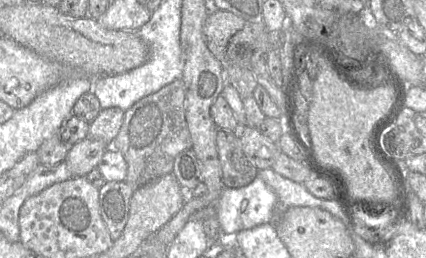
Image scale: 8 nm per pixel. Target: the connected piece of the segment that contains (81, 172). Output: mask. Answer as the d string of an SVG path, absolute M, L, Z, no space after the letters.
M87 137L72 145L65 159L72 176L86 177L92 169L98 166L109 147L111 145L91 137Z

